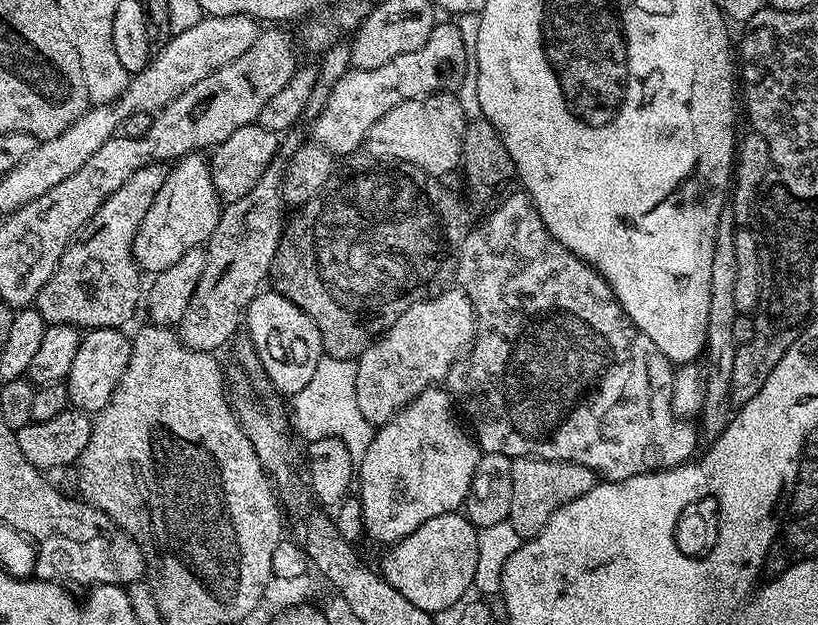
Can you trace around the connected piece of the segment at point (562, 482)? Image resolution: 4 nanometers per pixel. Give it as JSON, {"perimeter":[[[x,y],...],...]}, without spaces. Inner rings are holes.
{"perimeter":[[[517,456],[512,462],[510,514],[507,522],[514,526],[514,530],[520,535],[521,541],[533,540],[550,522],[550,518],[566,502],[574,502],[574,498],[582,498],[582,494],[590,494],[590,490],[598,483],[596,473],[586,466],[566,462],[565,460],[543,460],[541,456]]]}

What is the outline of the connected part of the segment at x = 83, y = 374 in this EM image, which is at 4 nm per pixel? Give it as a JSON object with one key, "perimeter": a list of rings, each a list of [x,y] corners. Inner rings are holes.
{"perimeter":[[[93,328],[83,333],[66,381],[68,402],[73,409],[95,414],[110,402],[132,353],[131,339],[124,334],[119,328]]]}

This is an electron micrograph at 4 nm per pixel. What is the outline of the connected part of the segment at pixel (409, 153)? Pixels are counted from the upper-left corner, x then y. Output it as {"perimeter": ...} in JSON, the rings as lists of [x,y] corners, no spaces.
{"perimeter":[[[451,91],[432,92],[386,110],[366,134],[363,151],[373,160],[391,160],[401,164],[413,164],[423,172],[444,178],[447,172],[457,171],[465,155],[464,135],[468,132],[468,120],[460,100]]]}

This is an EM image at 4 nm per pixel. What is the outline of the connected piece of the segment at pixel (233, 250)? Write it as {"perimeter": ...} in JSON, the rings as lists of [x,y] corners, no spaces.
{"perimeter":[[[283,159],[272,160],[270,166],[266,166],[262,178],[258,178],[257,184],[244,197],[238,198],[238,202],[233,204],[223,205],[218,226],[214,226],[214,234],[206,241],[206,270],[202,270],[202,278],[198,278],[198,290],[194,290],[194,298],[190,298],[190,306],[186,306],[186,314],[182,314],[182,322],[178,325],[178,335],[185,348],[215,353],[216,348],[222,347],[239,328],[241,331],[250,302],[265,287],[286,223],[286,216],[280,213],[286,208],[282,194],[284,165]]]}

